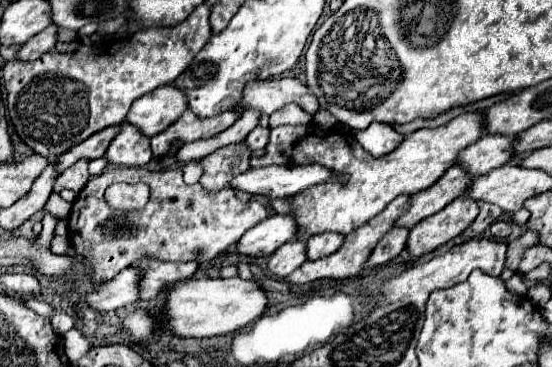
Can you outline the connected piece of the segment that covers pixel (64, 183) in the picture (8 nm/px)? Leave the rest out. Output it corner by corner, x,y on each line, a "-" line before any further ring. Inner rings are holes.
80,160
80,162
76,162
74,166
70,166
66,172
62,172
62,174
56,178
54,192
62,192
64,188
74,190
74,192
80,192
80,190
86,186
88,178
90,178
90,174
88,174
88,162
90,162
90,160

